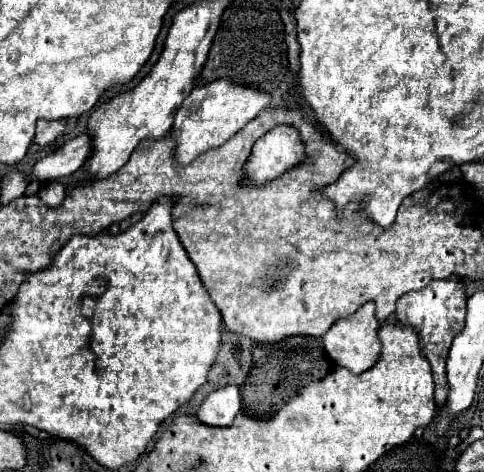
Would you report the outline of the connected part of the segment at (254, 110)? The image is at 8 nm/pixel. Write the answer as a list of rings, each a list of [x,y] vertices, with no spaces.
[[[216,79],[204,87],[194,87],[190,95],[184,99],[184,103],[180,105],[172,127],[172,137],[176,141],[176,161],[180,165],[186,165],[194,161],[200,153],[220,147],[270,103],[272,97],[264,95],[264,91],[256,91],[240,83],[232,83],[228,79]]]

